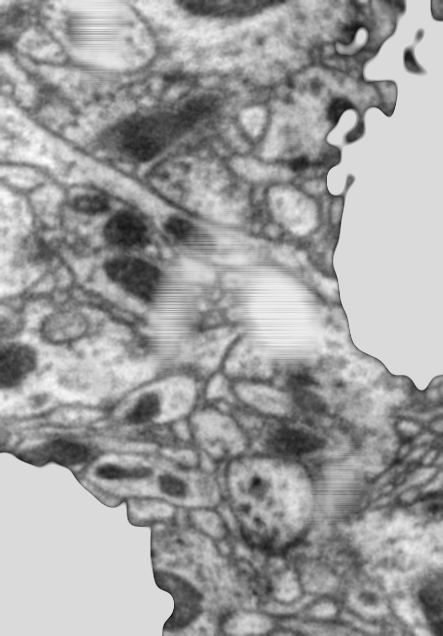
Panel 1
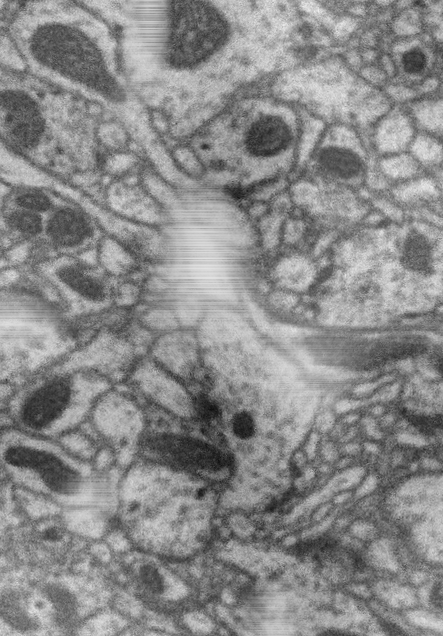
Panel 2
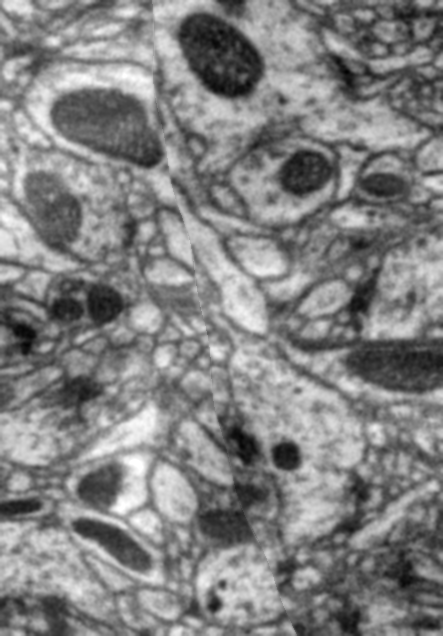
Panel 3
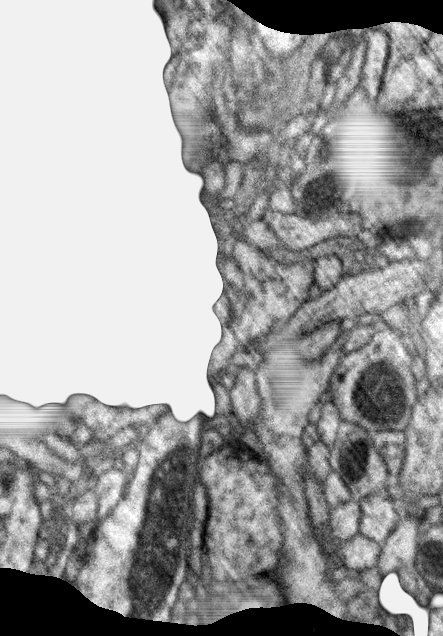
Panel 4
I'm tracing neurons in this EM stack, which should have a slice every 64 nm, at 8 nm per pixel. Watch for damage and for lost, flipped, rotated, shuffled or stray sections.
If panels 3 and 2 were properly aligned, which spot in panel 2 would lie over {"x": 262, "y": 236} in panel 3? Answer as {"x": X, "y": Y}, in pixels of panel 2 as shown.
{"x": 223, "y": 199}

